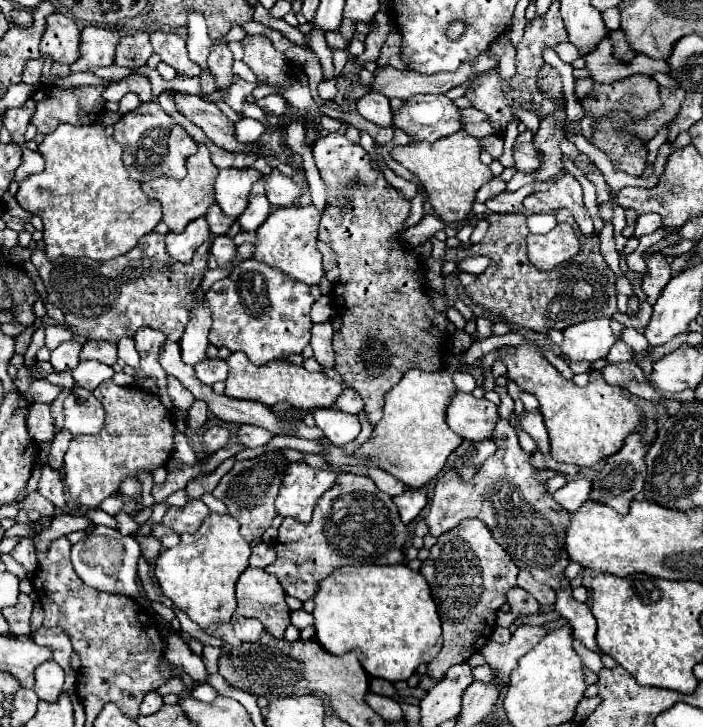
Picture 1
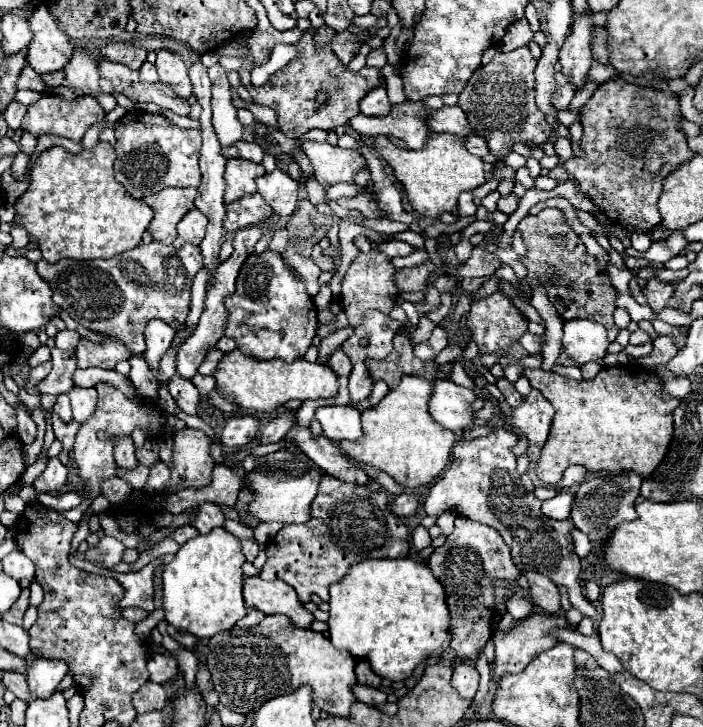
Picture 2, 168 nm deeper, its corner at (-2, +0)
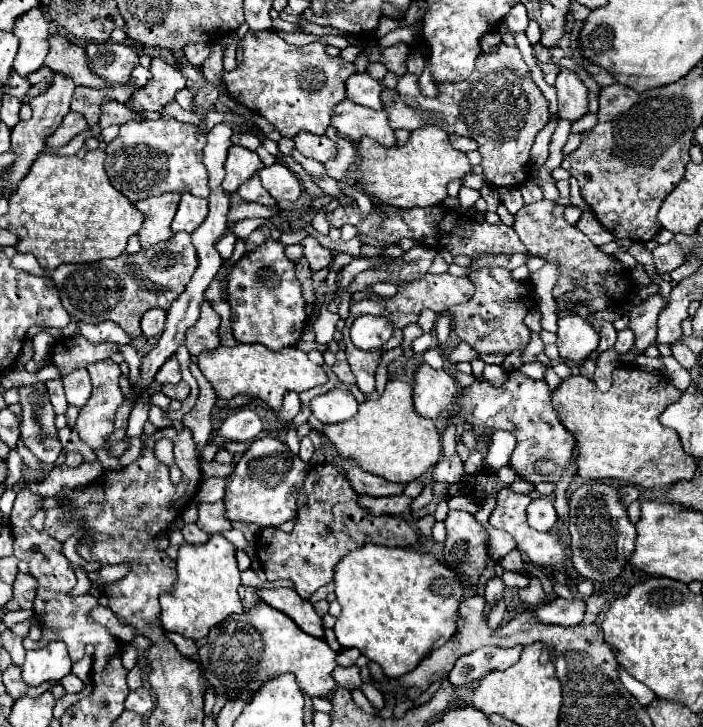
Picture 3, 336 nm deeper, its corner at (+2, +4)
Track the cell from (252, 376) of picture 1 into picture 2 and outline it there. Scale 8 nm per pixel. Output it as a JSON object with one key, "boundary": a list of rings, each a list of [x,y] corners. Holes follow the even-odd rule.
{"boundary":[[[238,349],[224,355],[214,377],[216,377],[216,389],[226,401],[238,405],[238,409],[242,411],[252,413],[272,413],[290,399],[306,401],[306,399],[330,399],[338,395],[338,379],[328,365],[308,363],[306,359],[296,359],[292,363],[280,359],[256,361],[252,357],[246,357]]]}

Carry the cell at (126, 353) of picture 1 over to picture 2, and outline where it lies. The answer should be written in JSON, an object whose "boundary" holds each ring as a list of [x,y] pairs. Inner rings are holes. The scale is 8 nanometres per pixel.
{"boundary":[[[132,355],[128,361],[130,361],[130,365],[132,365],[130,379],[132,379],[138,395],[154,399],[154,397],[158,395],[158,383],[152,379],[152,373],[148,371],[146,361],[144,361],[140,355]]]}

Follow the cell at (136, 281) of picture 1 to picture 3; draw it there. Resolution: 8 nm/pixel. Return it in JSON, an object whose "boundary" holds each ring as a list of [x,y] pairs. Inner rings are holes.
{"boundary":[[[176,233],[172,239],[158,243],[152,249],[142,249],[134,255],[122,253],[114,259],[104,259],[86,265],[60,265],[54,271],[46,271],[38,265],[32,255],[16,253],[12,259],[12,267],[18,271],[26,271],[30,275],[44,273],[54,279],[64,309],[72,315],[72,319],[84,323],[100,323],[114,321],[118,323],[132,339],[140,339],[140,319],[142,313],[160,307],[168,309],[174,299],[184,291],[186,283],[196,271],[196,249],[192,247],[188,233]]]}

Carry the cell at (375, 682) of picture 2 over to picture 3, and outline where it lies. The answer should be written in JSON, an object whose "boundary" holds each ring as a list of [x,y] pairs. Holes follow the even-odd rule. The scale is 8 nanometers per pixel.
{"boundary":[[[342,649],[342,651],[336,655],[336,661],[338,661],[338,665],[342,665],[342,667],[350,667],[350,665],[356,663],[358,657],[360,657],[360,651],[356,651],[356,649]]]}

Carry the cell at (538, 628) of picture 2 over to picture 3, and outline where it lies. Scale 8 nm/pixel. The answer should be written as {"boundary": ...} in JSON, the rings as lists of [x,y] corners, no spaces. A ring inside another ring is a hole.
{"boundary":[[[554,599],[550,603],[540,605],[536,611],[536,617],[548,625],[562,625],[572,627],[578,625],[584,619],[586,603],[582,599]]]}

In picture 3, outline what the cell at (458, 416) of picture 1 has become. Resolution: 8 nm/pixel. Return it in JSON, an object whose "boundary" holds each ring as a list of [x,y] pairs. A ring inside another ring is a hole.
{"boundary":[[[422,363],[414,373],[412,401],[414,411],[426,419],[438,419],[442,409],[458,395],[458,383],[444,369],[432,369]]]}

